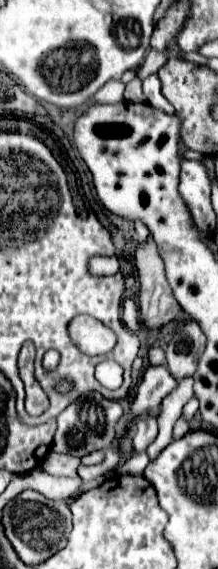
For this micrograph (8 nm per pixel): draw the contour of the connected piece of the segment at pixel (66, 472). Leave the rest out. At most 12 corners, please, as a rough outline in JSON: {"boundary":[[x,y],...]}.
{"boundary":[[50,453],[44,471],[54,477],[78,477],[80,459]]}

